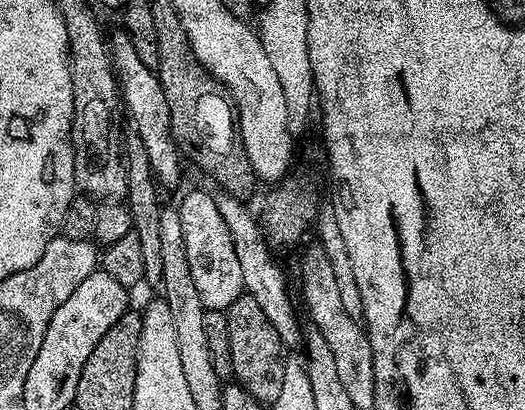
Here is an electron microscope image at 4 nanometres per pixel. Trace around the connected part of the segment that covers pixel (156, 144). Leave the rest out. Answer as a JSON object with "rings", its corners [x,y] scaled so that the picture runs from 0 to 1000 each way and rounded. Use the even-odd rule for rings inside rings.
{"rings":[[[221,68],[221,76],[210,83],[210,129],[213,134],[213,166],[221,183],[234,266],[236,259],[244,266],[244,288],[251,295],[246,300],[263,322],[263,332],[270,341],[270,361],[278,361],[278,380],[286,380],[286,410],[290,412],[291,429],[297,432],[299,446],[307,456],[339,451],[343,444],[343,385],[347,395],[347,368],[335,354],[335,334],[328,329],[324,263],[316,256],[316,224],[309,224],[305,188],[297,183],[295,171],[278,166],[278,156],[270,156],[263,127],[255,127],[255,107],[248,107],[248,88],[234,68]]]}

